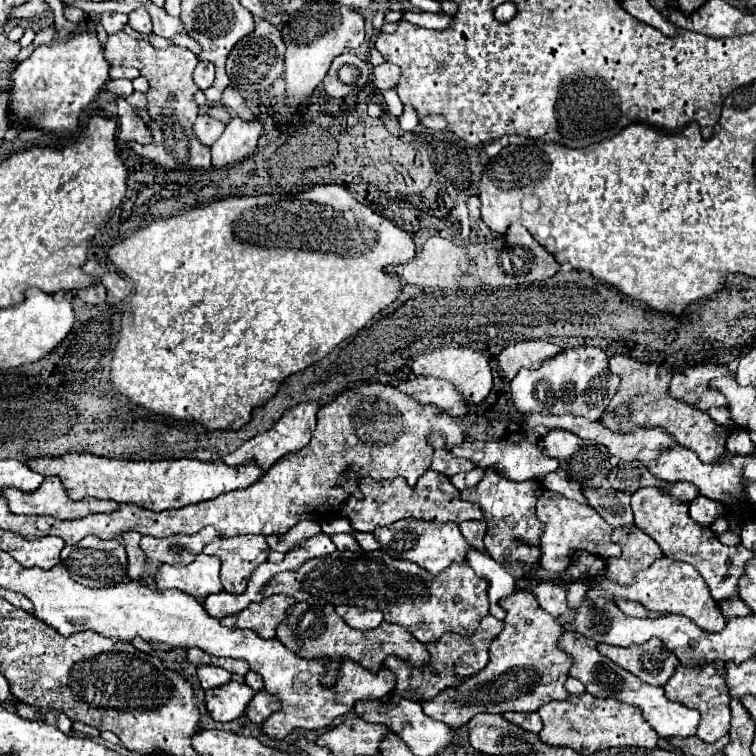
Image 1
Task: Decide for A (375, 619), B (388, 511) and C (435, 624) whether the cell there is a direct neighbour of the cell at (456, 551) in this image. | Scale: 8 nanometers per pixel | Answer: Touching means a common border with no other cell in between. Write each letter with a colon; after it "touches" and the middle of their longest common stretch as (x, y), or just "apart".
A: apart
B: touches (416, 518)
C: touches (419, 565)

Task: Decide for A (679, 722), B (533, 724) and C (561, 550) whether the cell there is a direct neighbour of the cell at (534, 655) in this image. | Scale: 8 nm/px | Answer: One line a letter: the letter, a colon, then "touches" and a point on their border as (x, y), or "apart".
A: touches (564, 652)
B: touches (519, 711)
C: apart

